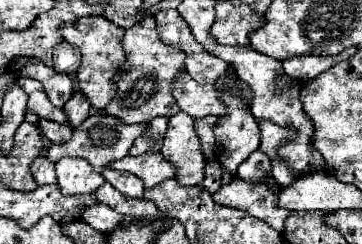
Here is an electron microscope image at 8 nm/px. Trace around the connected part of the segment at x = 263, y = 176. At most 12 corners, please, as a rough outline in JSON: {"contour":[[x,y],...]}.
{"contour":[[260,150],[240,166],[244,180],[268,180],[270,160]]}

